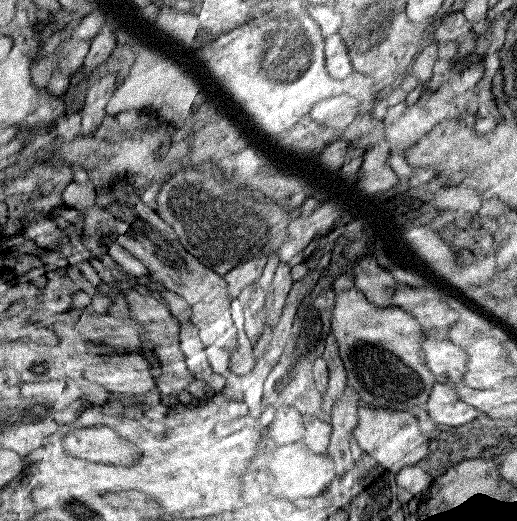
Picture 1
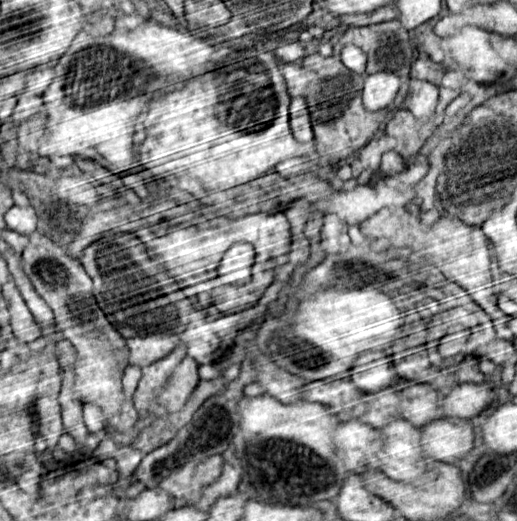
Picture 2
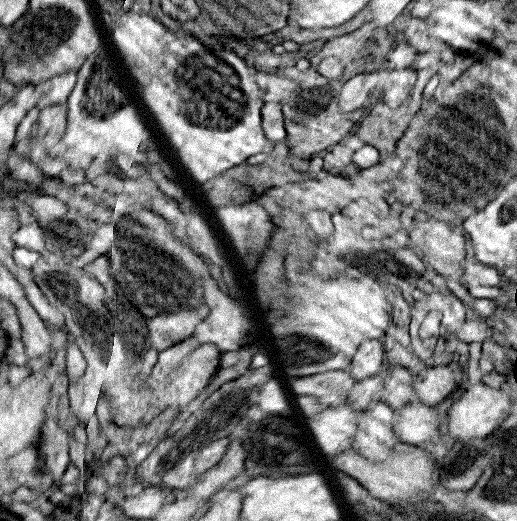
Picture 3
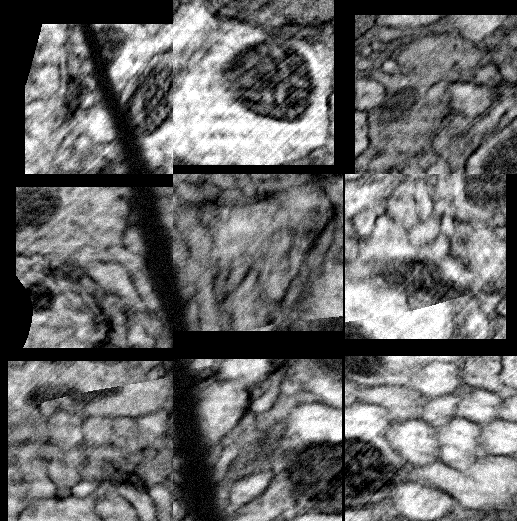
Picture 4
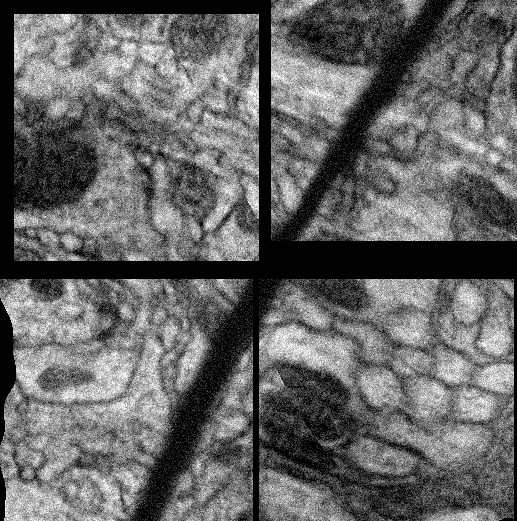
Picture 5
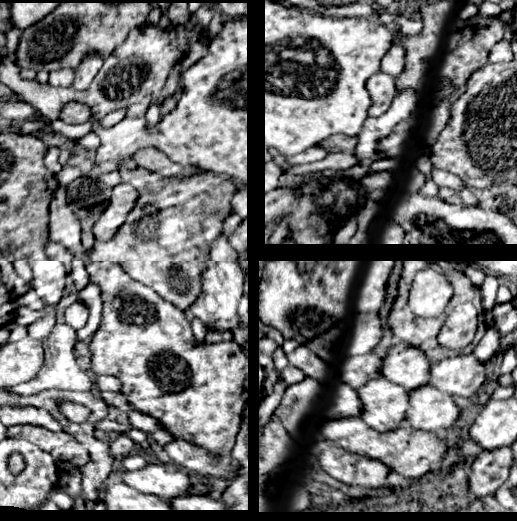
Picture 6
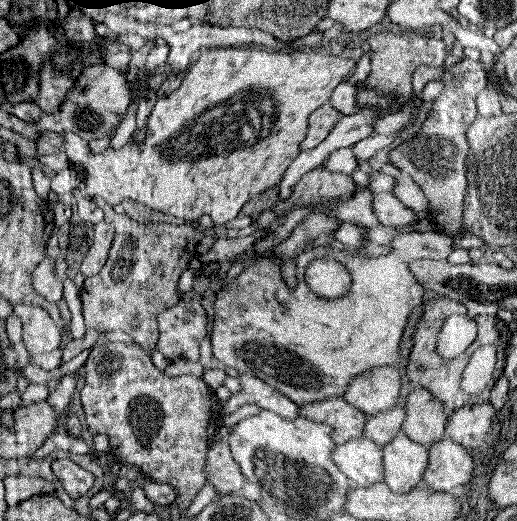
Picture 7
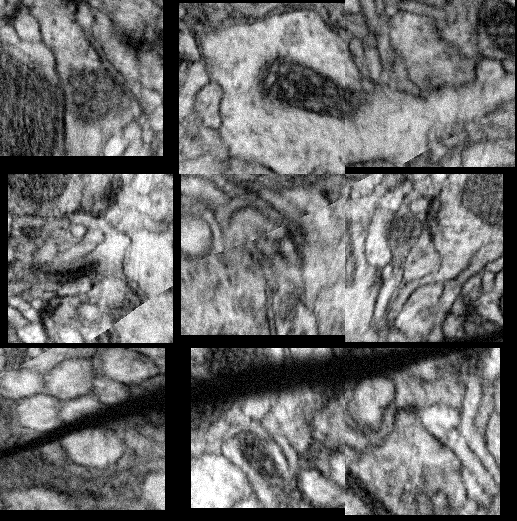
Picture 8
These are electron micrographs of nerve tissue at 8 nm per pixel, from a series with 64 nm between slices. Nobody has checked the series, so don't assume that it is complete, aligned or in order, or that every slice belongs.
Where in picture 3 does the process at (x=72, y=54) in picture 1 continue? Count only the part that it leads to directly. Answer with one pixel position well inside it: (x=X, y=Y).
(x=27, y=127)

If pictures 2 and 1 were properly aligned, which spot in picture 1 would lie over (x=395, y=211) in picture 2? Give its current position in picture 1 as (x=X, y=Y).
(x=448, y=128)

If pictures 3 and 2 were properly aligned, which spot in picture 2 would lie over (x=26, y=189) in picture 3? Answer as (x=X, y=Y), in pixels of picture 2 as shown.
(x=17, y=165)

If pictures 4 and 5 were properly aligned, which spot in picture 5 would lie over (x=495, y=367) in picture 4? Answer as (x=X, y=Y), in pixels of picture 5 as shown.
(x=473, y=330)

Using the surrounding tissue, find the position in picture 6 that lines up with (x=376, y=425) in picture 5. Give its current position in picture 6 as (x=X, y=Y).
(x=346, y=437)

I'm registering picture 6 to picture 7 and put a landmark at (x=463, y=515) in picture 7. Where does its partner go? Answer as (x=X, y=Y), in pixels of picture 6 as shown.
(x=439, y=458)

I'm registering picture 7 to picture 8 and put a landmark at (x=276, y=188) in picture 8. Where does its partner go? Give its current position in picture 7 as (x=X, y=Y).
(x=241, y=237)

